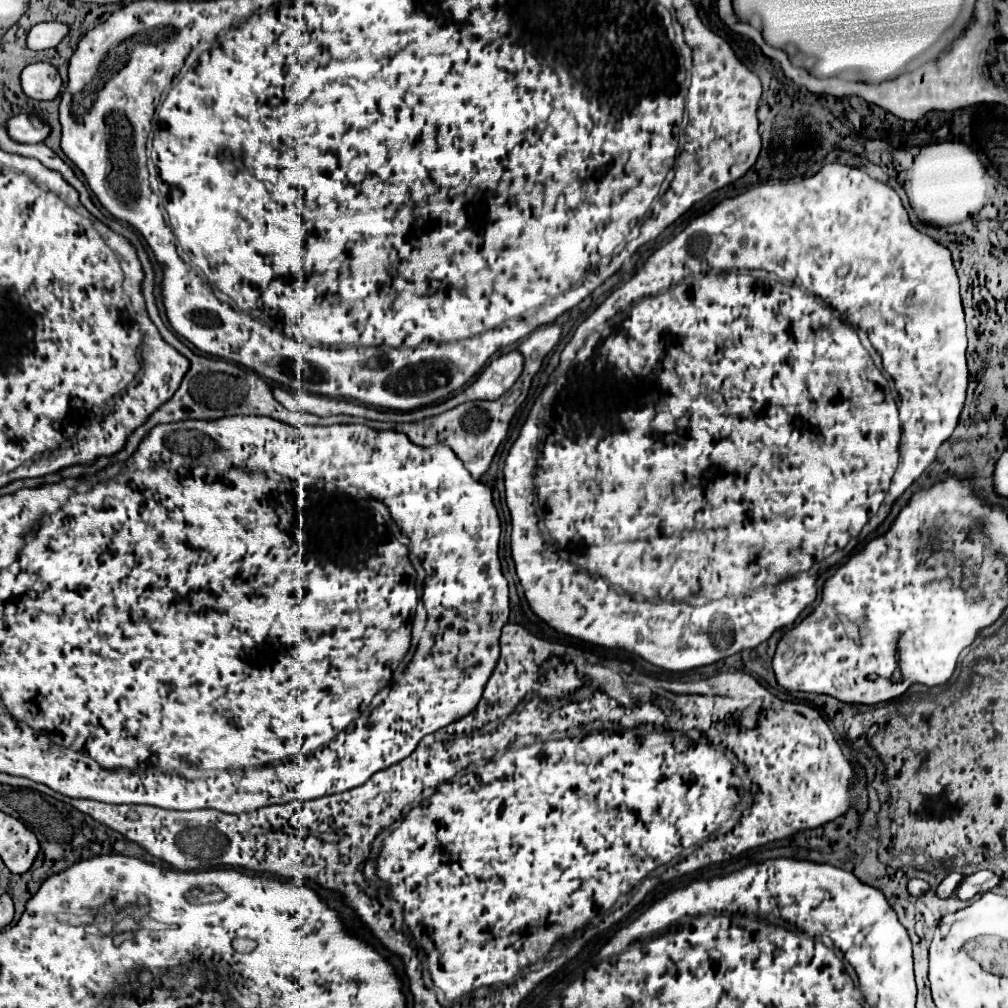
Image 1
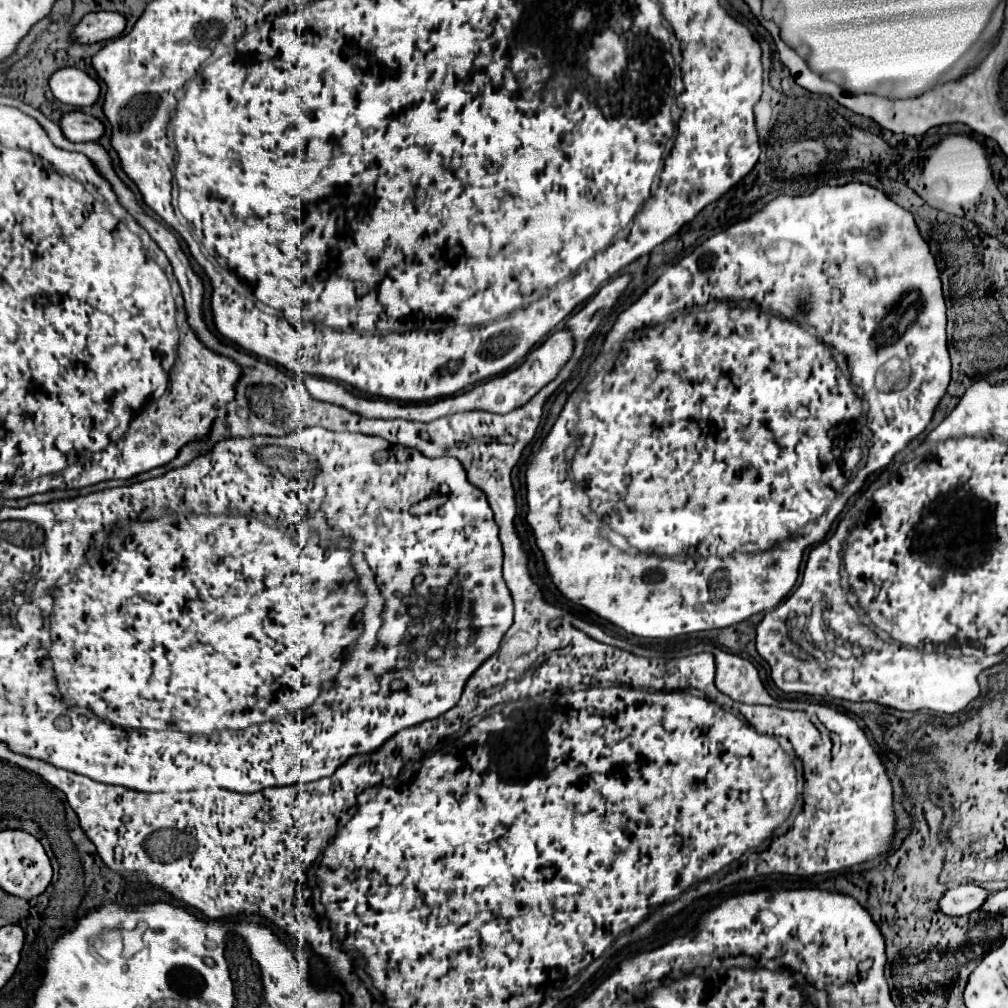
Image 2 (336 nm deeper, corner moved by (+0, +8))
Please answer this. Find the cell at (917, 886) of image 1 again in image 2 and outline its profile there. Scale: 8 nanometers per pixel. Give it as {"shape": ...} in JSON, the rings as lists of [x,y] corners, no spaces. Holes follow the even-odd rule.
{"shape":[[[958,885],[944,893],[944,897],[940,899],[940,909],[946,915],[968,915],[972,911],[978,911],[984,905],[984,899],[988,899],[988,895],[990,891],[978,885]]]}

